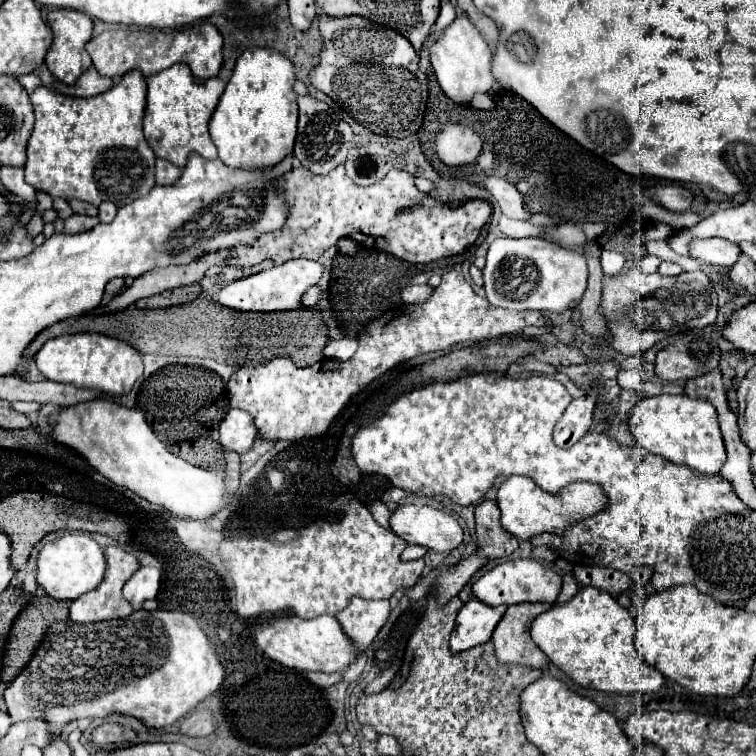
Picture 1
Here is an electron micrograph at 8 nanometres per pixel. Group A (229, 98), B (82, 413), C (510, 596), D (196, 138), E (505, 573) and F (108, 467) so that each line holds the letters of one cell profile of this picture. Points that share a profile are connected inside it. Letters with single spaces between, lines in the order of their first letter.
A
B F
C E
D

